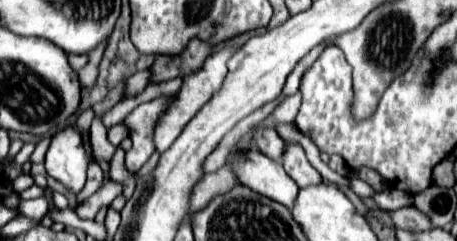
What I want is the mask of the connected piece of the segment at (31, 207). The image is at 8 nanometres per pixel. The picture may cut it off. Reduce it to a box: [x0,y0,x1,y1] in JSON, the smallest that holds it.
[19,198,49,220]

